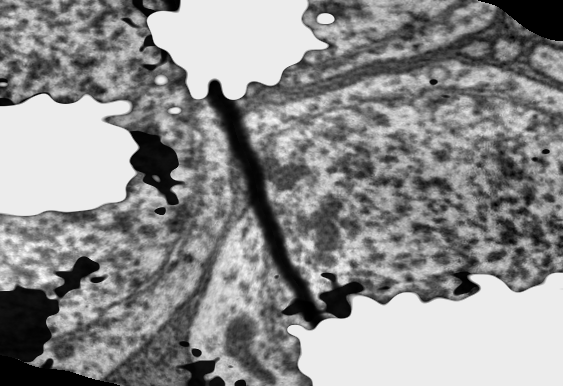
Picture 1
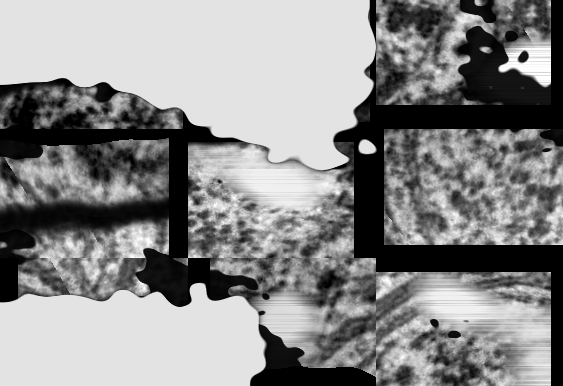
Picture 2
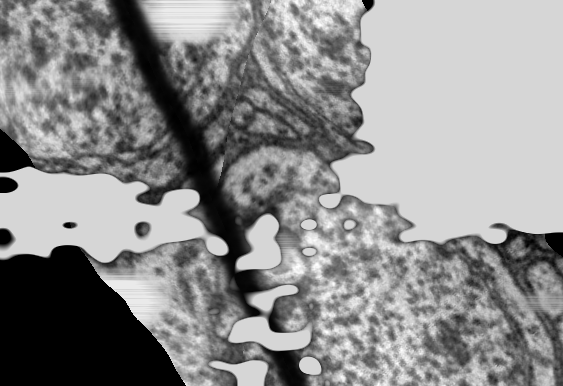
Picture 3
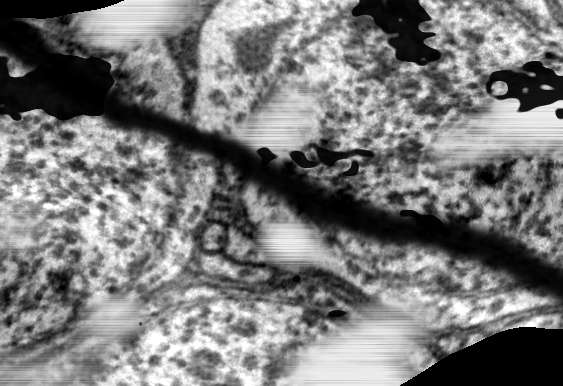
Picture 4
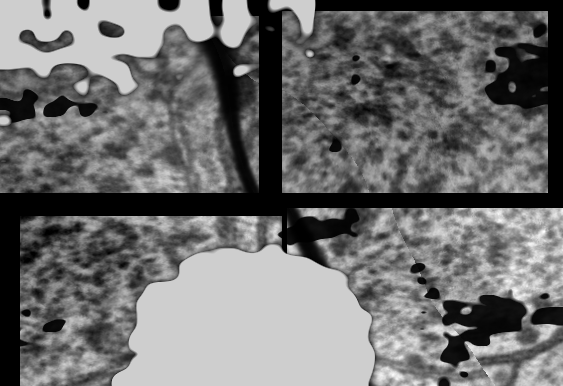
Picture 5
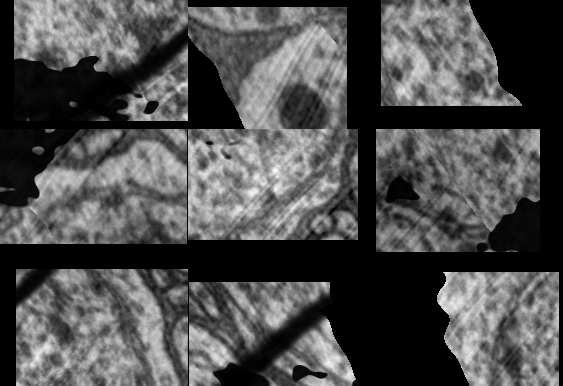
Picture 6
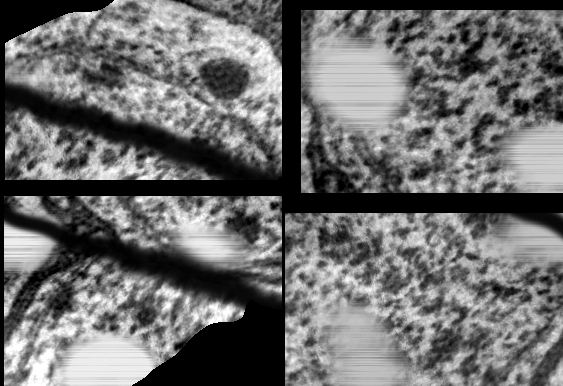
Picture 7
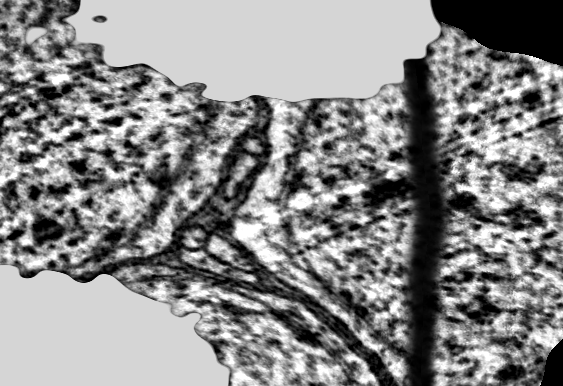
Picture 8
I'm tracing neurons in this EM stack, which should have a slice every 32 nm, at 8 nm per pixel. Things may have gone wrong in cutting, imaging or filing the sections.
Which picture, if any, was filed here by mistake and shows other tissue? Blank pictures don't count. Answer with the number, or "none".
none

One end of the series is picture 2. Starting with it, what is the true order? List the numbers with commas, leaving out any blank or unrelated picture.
2, 3, 1, 4, 5, 7, 6, 8

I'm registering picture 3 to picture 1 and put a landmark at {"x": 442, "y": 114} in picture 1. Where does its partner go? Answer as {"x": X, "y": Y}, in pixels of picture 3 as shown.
{"x": 438, "y": 266}

